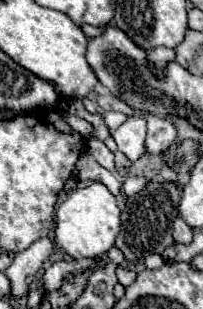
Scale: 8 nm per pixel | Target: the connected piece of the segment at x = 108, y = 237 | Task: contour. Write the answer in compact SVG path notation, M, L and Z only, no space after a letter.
M96 182L88 188L70 192L56 208L56 246L62 248L70 258L94 258L104 256L120 232L120 208L110 190Z

